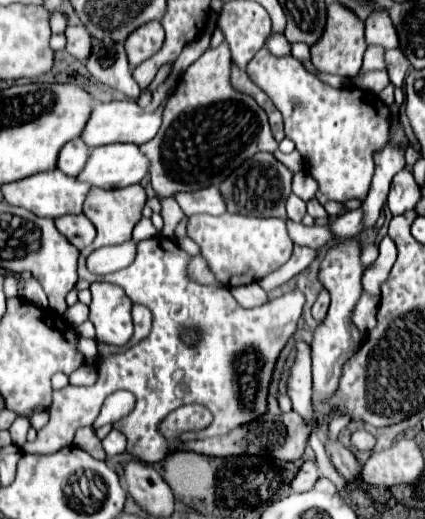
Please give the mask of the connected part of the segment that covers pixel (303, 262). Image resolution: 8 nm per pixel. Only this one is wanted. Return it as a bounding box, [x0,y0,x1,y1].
[259,246,315,292]

